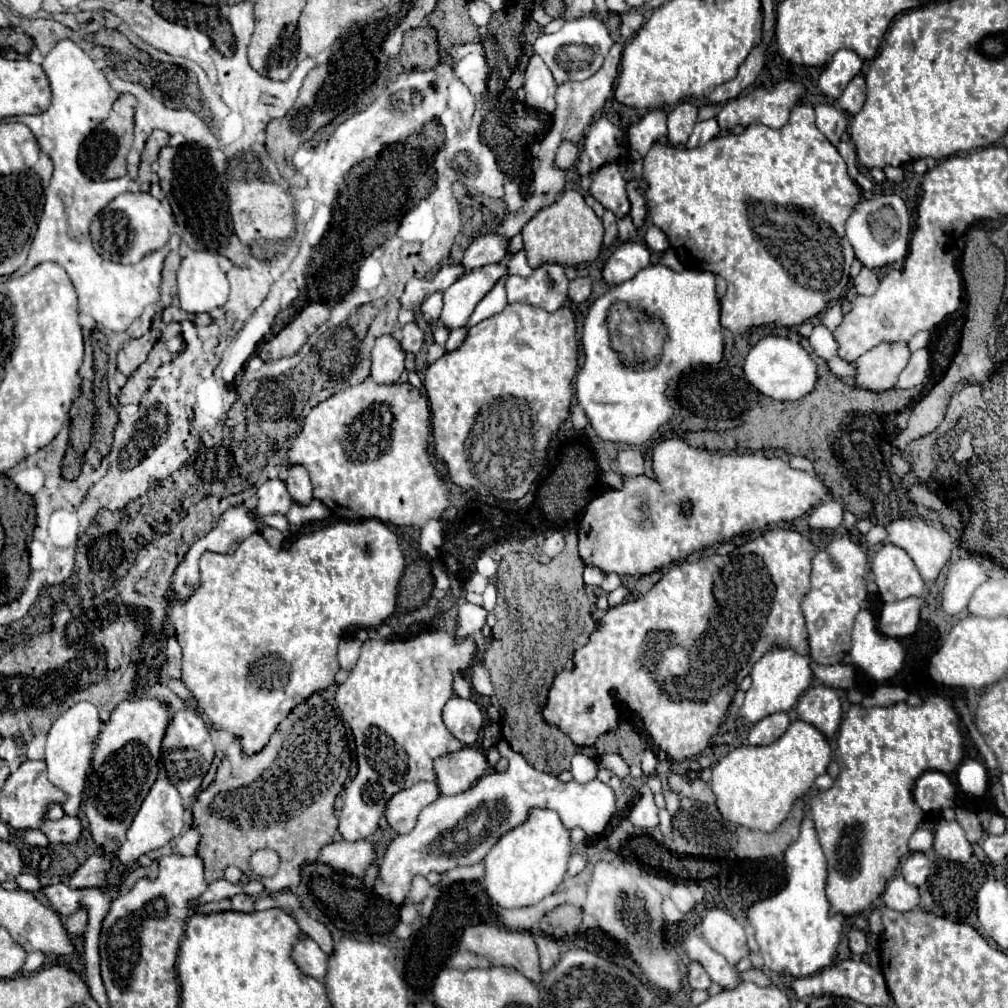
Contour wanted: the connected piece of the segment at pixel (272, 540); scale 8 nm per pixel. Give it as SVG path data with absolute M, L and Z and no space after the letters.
M264 528L264 530L262 530L262 536L264 536L264 538L268 540L268 544L272 544L274 548L280 548L280 544L282 544L282 540L284 540L282 532L276 530L276 528Z

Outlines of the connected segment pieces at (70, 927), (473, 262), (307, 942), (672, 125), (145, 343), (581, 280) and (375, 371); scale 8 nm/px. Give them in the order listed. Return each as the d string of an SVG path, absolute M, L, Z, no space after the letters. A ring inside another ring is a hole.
M80 908L78 912L74 912L66 918L66 930L72 936L80 936L86 930L86 922L88 922L88 912L86 912L86 908Z
M480 236L476 238L470 248L464 252L464 258L460 262L460 266L464 268L464 274L470 274L476 268L482 268L486 264L494 264L500 262L506 256L506 246L508 240L500 240L500 236Z
M304 936L302 942L296 944L292 958L300 966L300 970L304 970L308 976L318 978L318 980L322 980L326 976L328 956L320 950L320 946L312 938Z
M690 102L678 104L668 114L668 134L666 134L666 138L670 140L672 146L686 144L688 136L692 134L692 128L696 124L696 114L698 114L698 108Z
M150 330L142 338L134 338L124 344L124 348L118 352L118 370L122 370L126 376L130 376L148 356L154 342L158 340L160 330Z
M576 276L576 278L570 282L568 296L570 296L570 300L574 300L576 304L580 304L580 302L588 300L590 288L592 288L592 282L590 282L588 276Z
M382 336L372 348L370 378L376 384L394 384L404 372L404 352L394 336Z

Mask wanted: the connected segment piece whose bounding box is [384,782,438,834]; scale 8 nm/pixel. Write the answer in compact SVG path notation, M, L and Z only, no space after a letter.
M418 782L396 792L386 804L386 820L398 834L408 834L416 826L420 810L438 798L436 782Z

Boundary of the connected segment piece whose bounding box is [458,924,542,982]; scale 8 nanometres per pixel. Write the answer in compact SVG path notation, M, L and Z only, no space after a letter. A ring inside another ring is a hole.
M476 924L476 926L470 926L464 930L464 936L458 946L488 958L492 966L500 966L500 964L514 966L524 976L528 976L532 982L542 980L542 972L538 966L538 946L536 946L534 936L530 936L530 932L508 932L508 930L492 926L492 924Z

